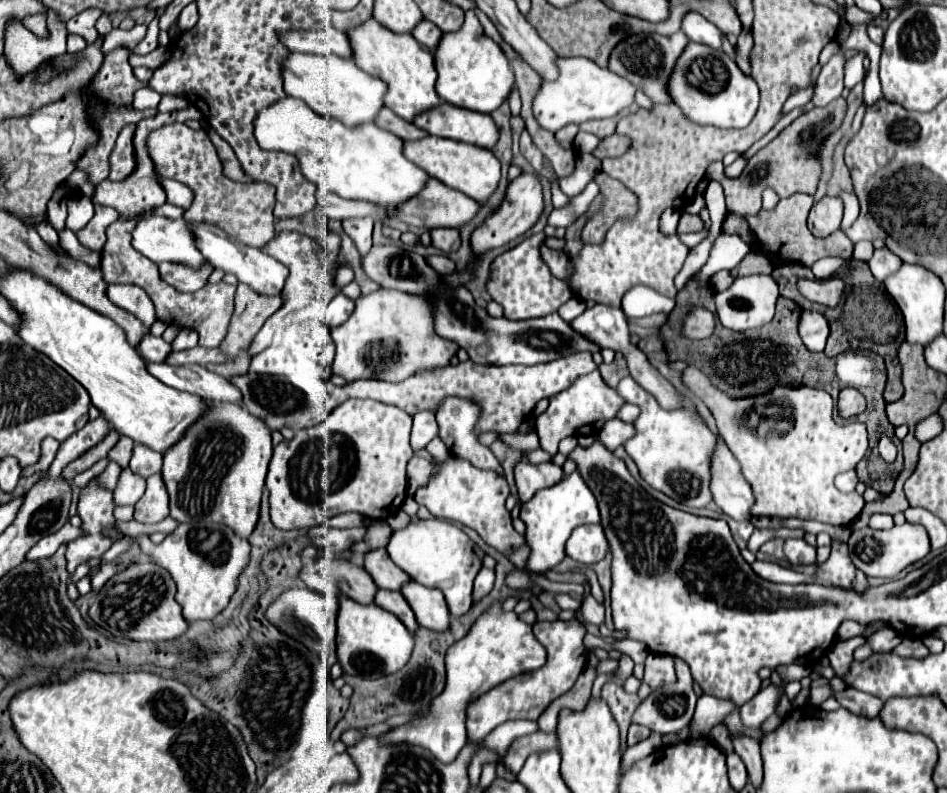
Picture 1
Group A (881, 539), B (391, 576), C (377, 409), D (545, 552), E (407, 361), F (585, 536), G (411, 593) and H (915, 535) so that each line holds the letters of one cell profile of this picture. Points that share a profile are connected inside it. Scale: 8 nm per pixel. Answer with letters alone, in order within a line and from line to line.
A H
B
C
D
E
F
G

